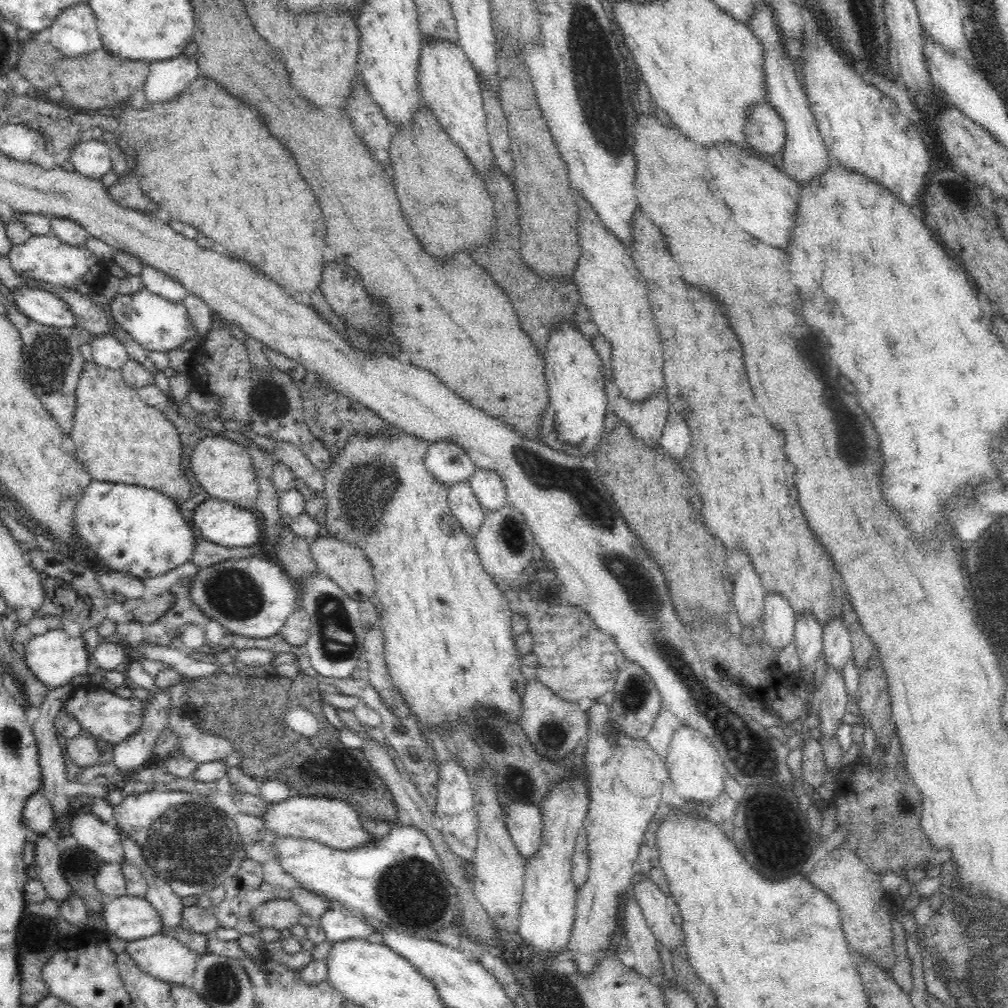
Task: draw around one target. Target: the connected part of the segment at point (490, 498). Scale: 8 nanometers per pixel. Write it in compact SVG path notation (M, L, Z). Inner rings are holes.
M477 468L470 477L472 486L483 511L502 508L507 504L507 491L502 477L494 470L481 470Z

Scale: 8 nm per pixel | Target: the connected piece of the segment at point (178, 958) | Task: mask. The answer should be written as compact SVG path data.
M162 933L127 941L127 954L144 973L180 986L193 978L199 958L178 939Z

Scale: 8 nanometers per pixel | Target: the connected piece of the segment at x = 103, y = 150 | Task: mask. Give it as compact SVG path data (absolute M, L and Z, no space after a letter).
M100 138L75 144L69 160L73 170L93 179L101 179L112 168L109 145Z

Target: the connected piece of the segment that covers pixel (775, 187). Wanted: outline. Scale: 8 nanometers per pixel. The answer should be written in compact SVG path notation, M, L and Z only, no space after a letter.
M720 141L708 150L708 170L712 174L712 182L726 200L740 228L768 246L786 248L788 232L795 216L794 208L799 199L798 183L766 161L763 156L750 155L730 141Z

